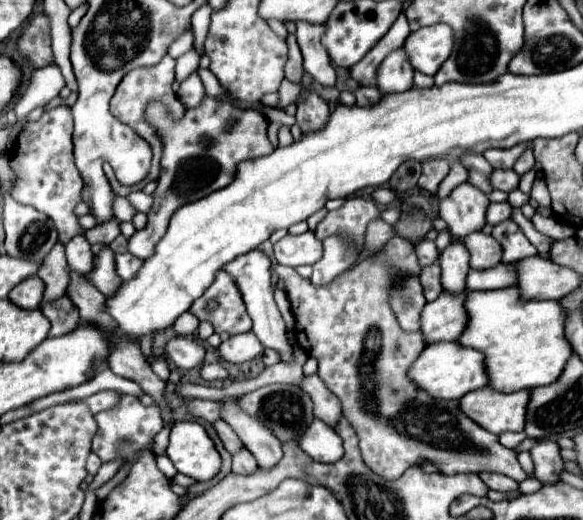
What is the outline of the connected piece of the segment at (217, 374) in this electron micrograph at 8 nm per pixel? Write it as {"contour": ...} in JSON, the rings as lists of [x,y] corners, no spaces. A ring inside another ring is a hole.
{"contour":[[[203,364],[201,368],[201,376],[209,382],[217,382],[217,380],[229,380],[229,372],[221,366],[221,364]]]}

